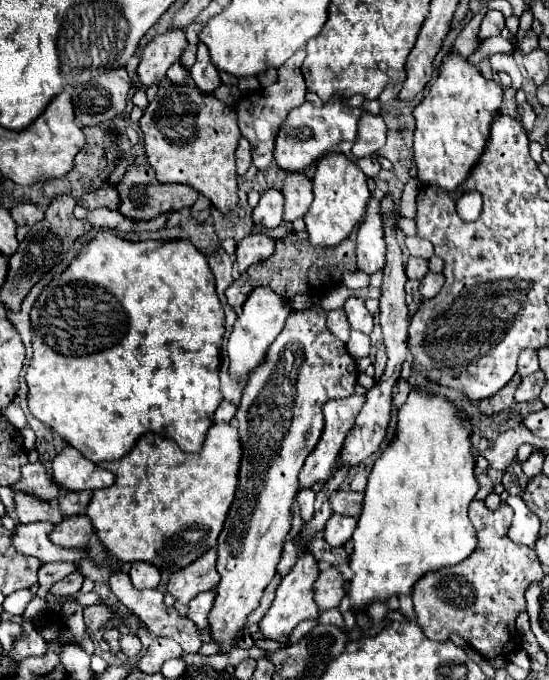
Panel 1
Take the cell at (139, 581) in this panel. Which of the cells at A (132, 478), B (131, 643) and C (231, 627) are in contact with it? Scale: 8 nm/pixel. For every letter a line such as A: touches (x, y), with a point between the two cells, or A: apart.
A: touches (149, 563)
B: apart
C: apart

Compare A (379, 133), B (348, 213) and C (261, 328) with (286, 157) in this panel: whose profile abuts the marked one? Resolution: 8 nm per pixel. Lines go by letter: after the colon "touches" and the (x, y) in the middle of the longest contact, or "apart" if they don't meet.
A: touches (357, 125)
B: touches (324, 153)
C: apart

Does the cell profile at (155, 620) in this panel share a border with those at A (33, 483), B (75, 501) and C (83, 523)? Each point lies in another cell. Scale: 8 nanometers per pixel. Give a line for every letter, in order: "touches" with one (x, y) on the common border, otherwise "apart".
A: apart
B: apart
C: apart

